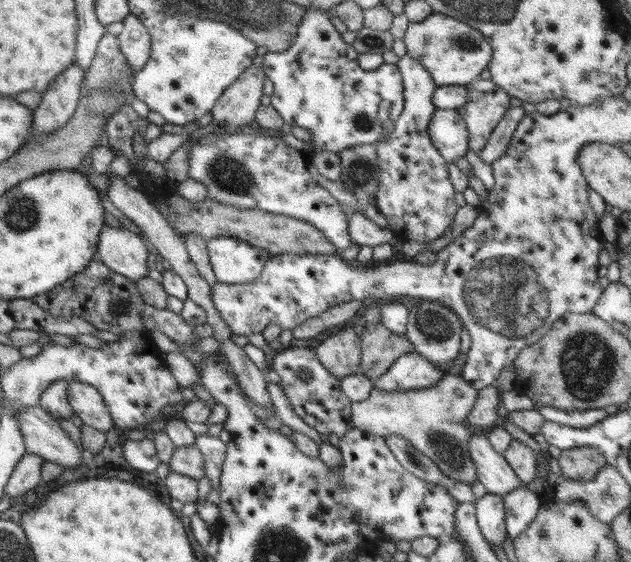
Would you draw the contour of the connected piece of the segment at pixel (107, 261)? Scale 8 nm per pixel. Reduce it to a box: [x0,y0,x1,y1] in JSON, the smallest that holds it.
[96,224,148,283]

